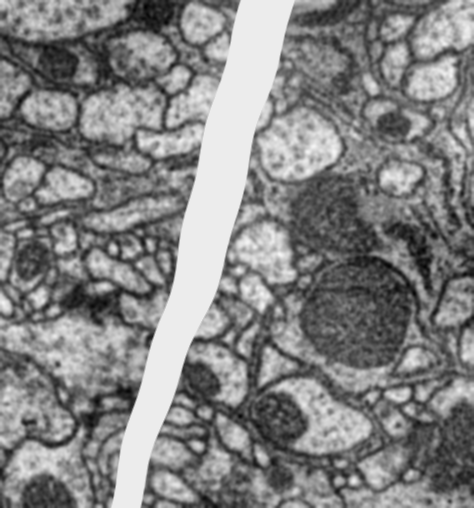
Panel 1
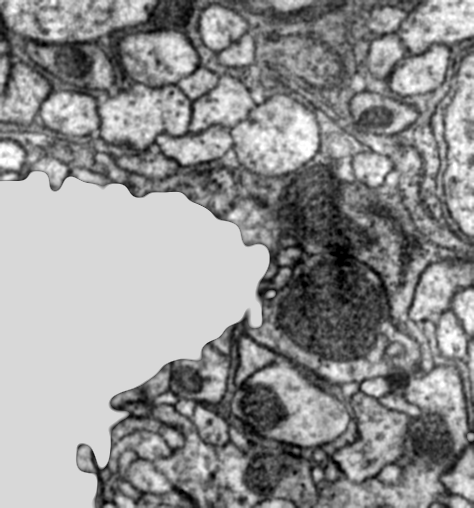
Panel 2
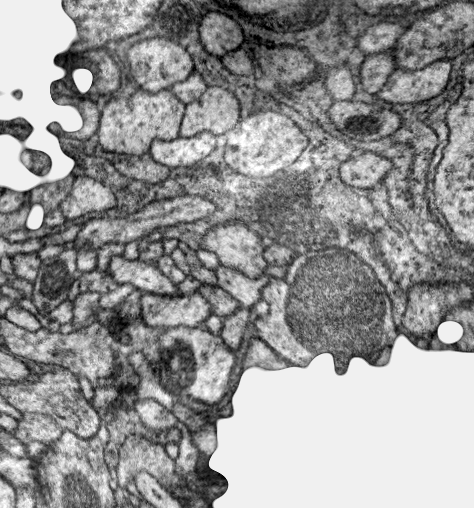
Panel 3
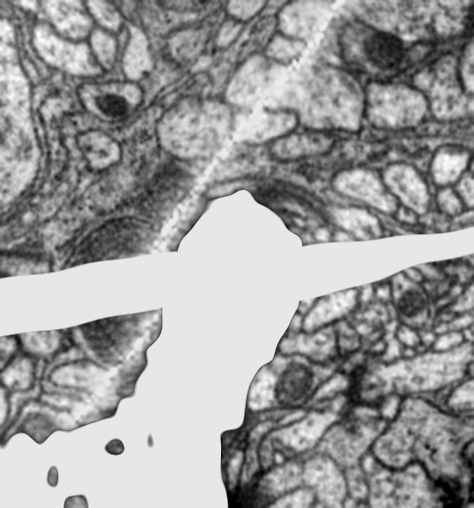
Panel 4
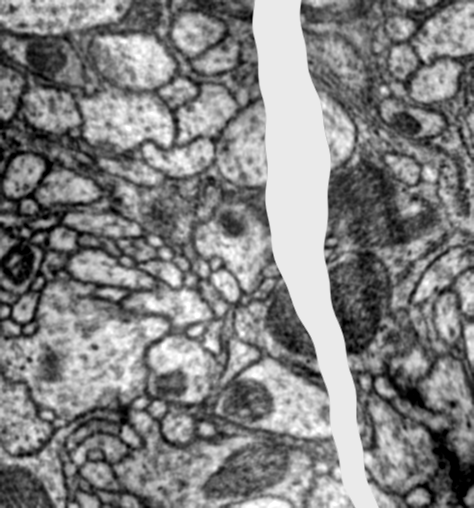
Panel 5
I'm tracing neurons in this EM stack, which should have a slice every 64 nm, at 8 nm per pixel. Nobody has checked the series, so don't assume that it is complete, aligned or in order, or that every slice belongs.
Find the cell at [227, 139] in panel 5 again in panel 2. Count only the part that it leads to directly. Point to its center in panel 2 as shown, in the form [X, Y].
[279, 137]

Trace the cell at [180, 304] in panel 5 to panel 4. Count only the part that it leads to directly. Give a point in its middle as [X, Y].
[320, 347]

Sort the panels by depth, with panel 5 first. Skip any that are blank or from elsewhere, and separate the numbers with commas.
5, 2, 1, 3, 4

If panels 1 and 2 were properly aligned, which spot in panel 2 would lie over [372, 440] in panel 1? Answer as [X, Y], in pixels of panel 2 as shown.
[349, 434]

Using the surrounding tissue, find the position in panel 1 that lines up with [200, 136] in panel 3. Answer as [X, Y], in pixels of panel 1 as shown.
[186, 129]

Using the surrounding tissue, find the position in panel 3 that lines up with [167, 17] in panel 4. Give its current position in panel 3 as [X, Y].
[306, 37]

